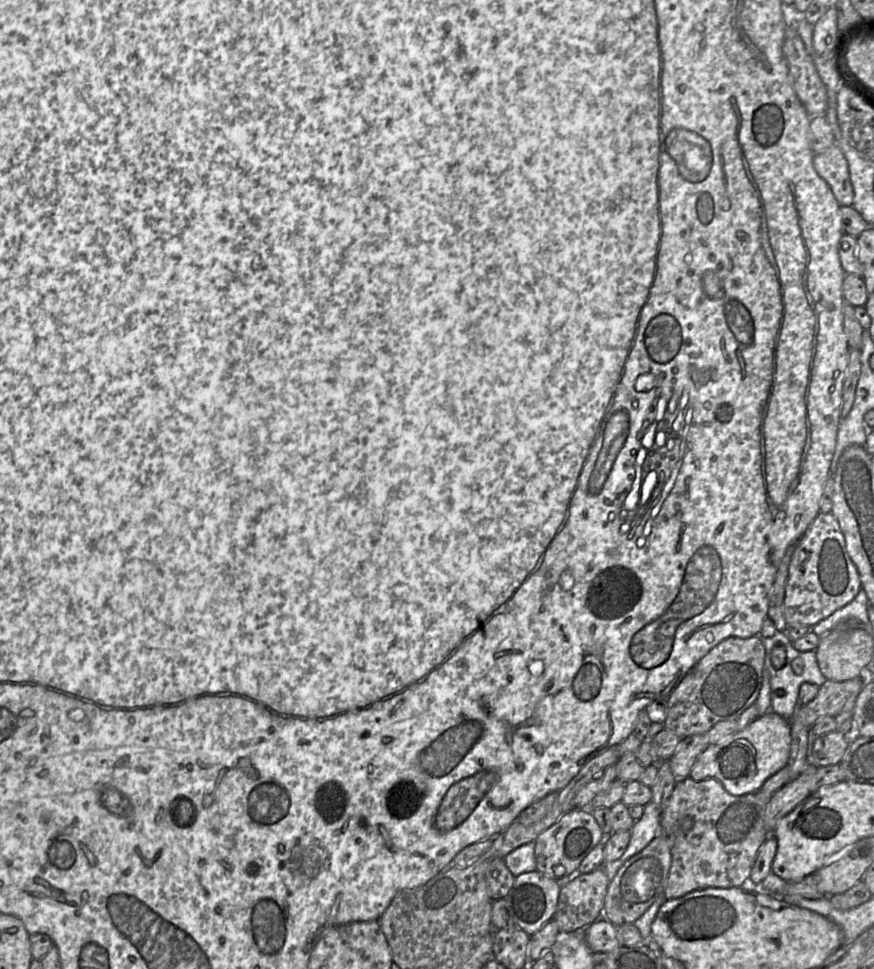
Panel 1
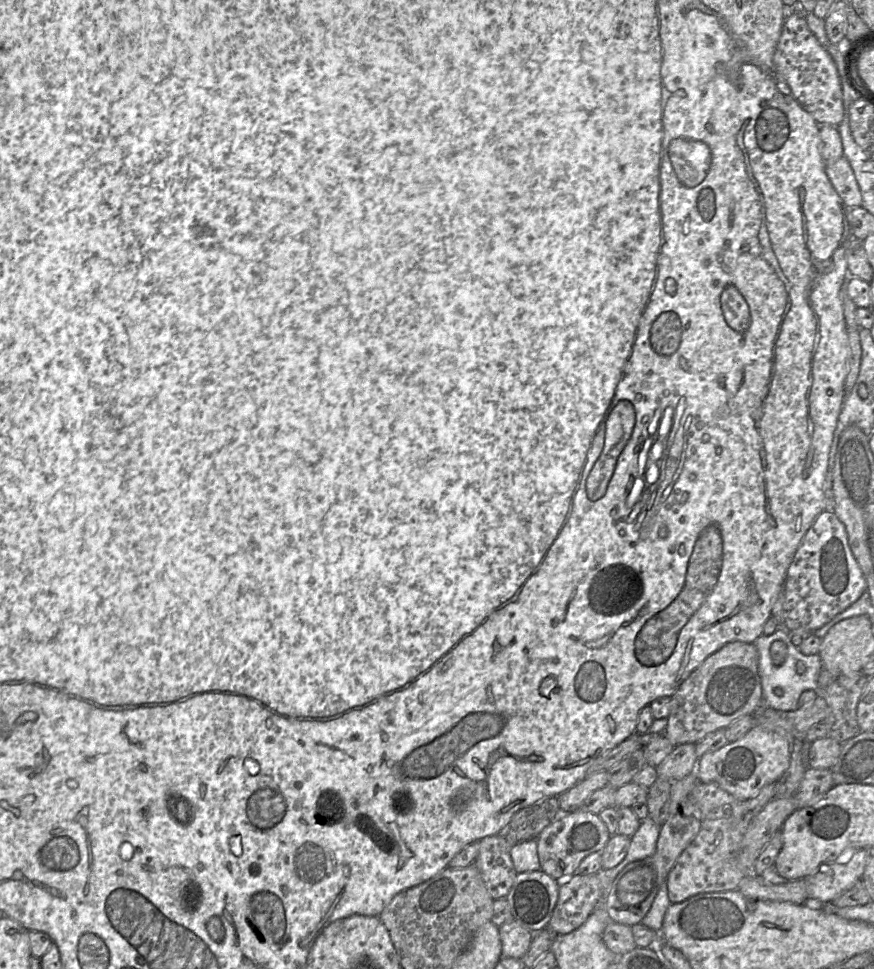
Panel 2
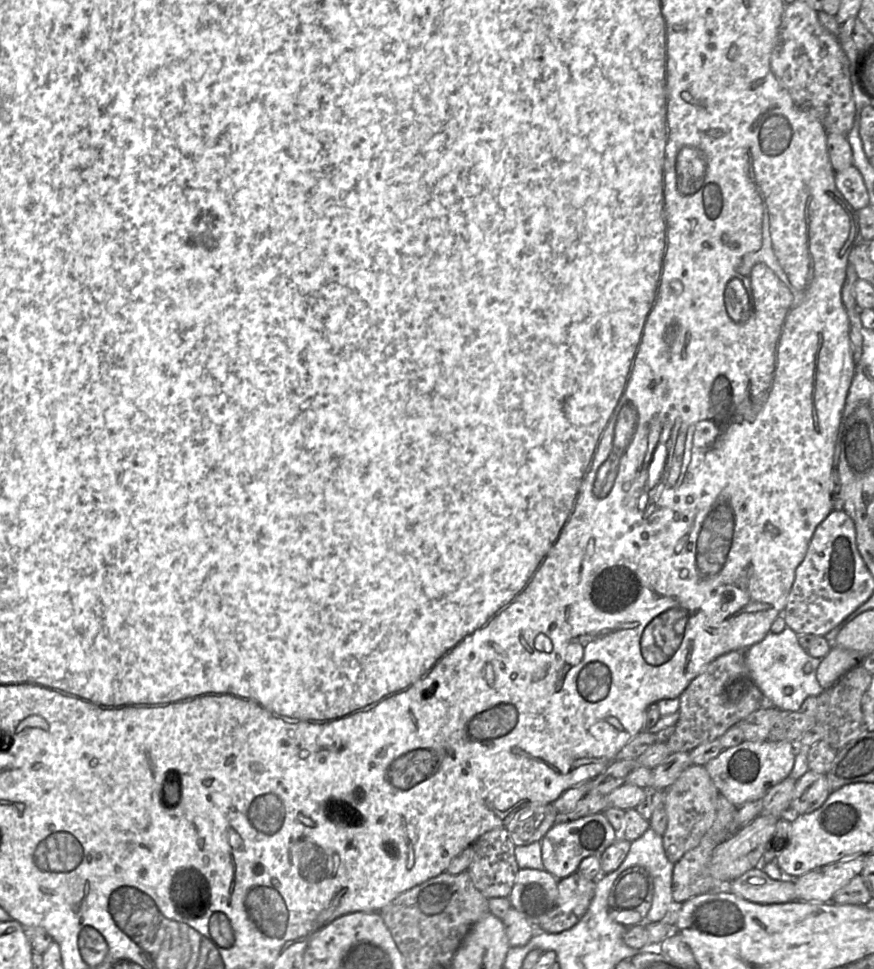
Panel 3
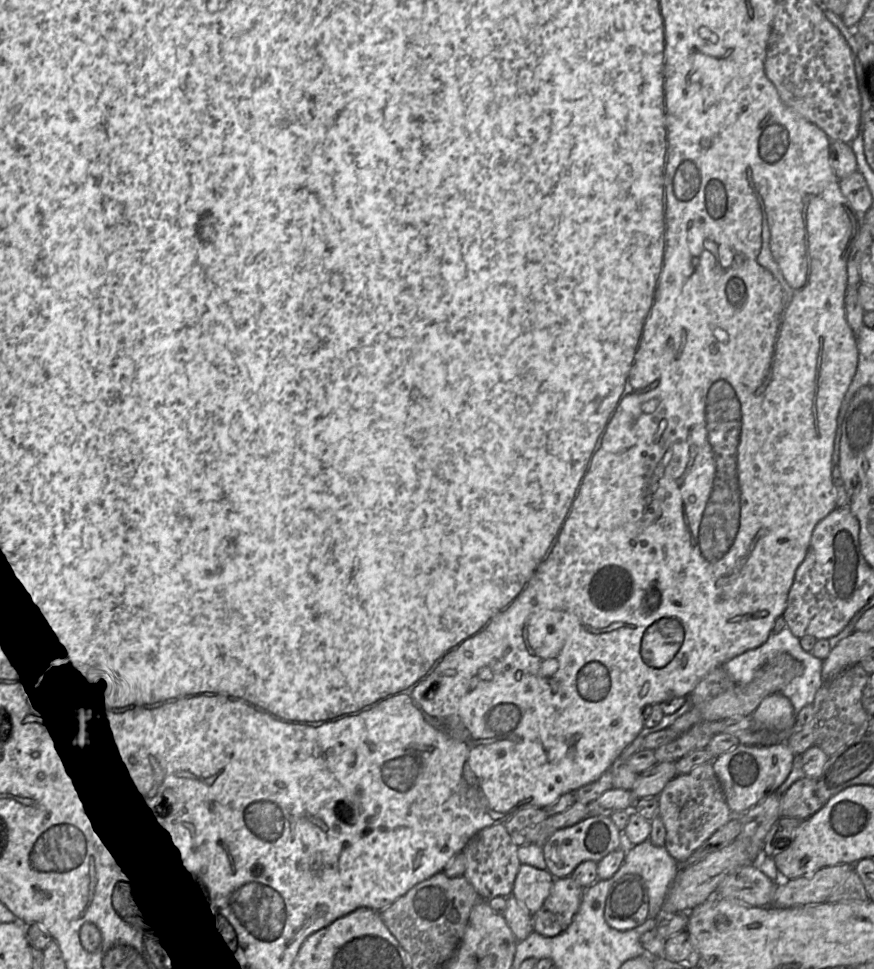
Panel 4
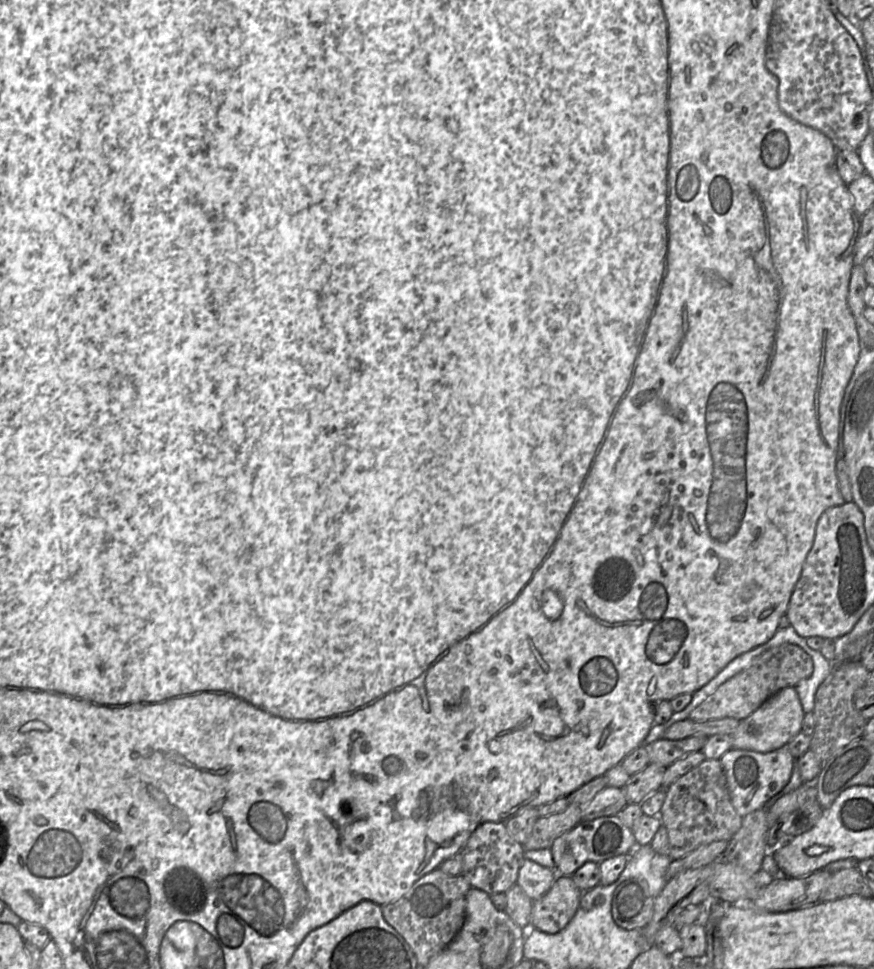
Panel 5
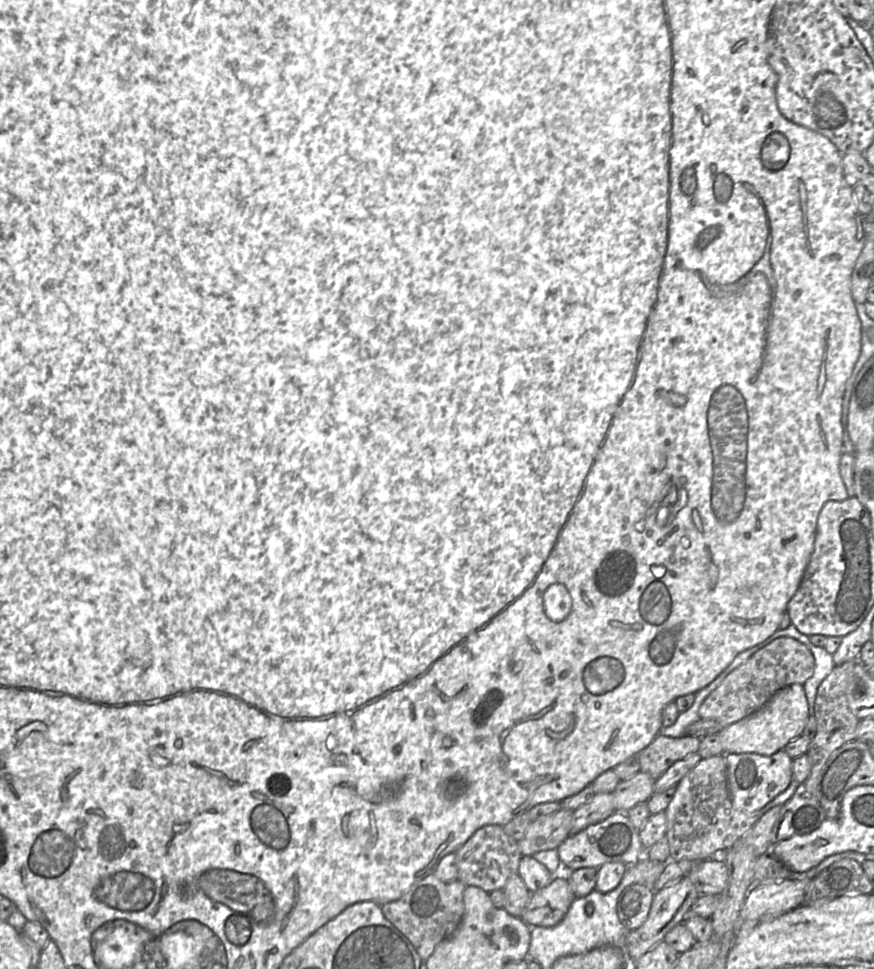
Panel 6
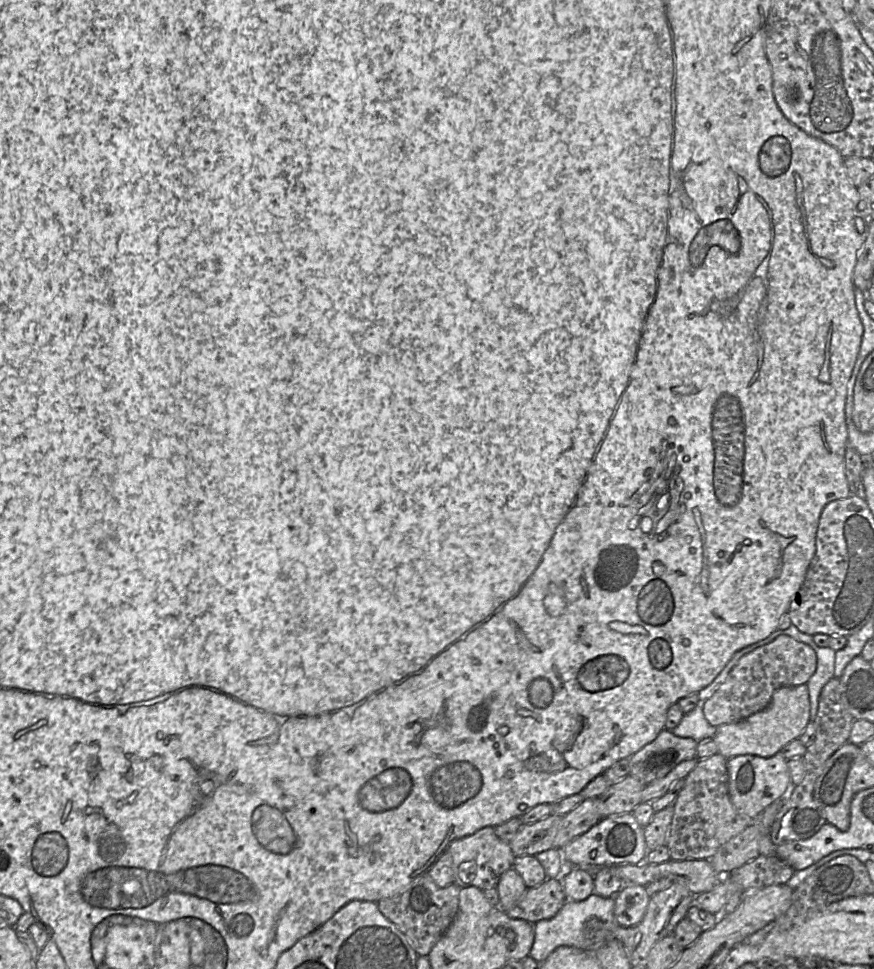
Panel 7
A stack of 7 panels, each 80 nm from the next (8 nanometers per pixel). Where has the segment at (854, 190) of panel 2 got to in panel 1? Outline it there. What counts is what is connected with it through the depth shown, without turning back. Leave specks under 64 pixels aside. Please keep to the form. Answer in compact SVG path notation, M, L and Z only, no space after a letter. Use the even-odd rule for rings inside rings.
M834 144L824 152L814 154L813 166L831 188L838 204L852 206L853 186L847 160L839 145Z

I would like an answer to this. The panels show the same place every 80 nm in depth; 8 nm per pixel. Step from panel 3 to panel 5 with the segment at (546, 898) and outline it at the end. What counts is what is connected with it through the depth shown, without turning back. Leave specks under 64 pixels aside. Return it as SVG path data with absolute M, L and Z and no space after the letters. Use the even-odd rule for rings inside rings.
M524 859L518 872L516 884L532 901L535 901L550 890L557 874L556 871Z

